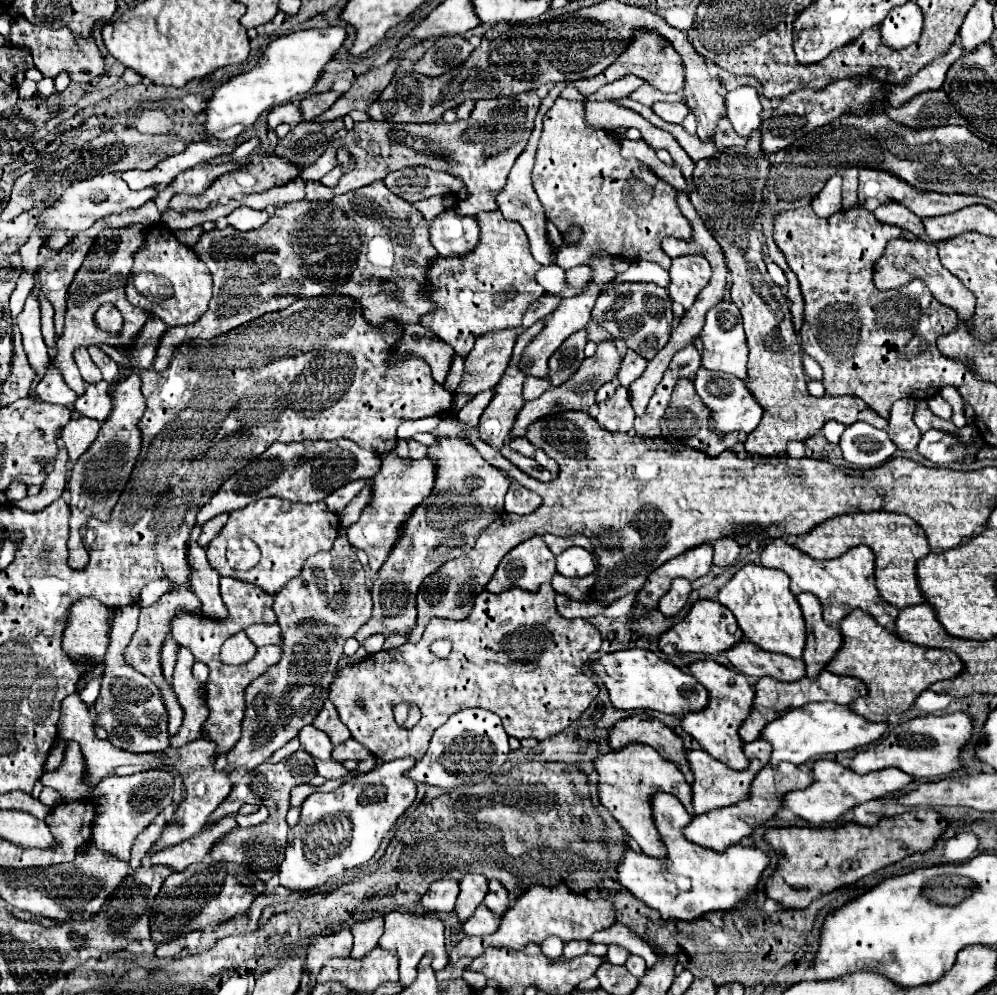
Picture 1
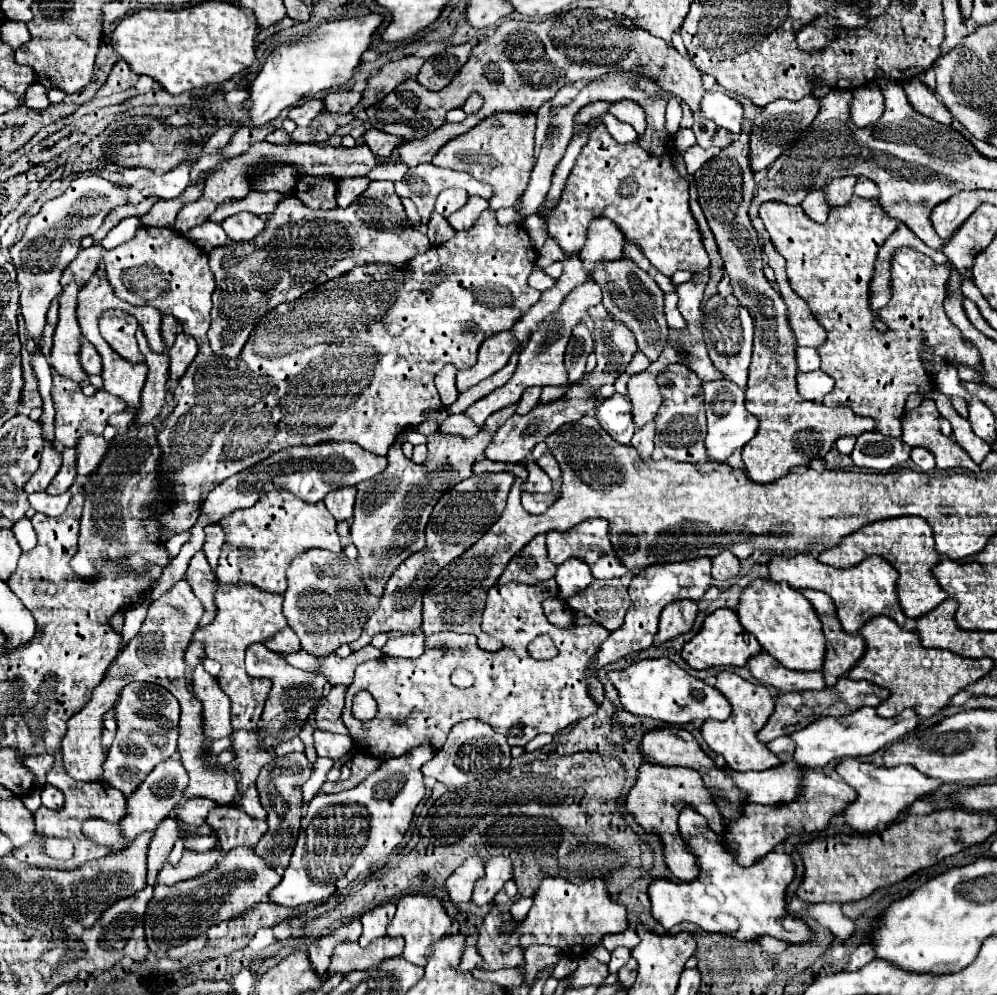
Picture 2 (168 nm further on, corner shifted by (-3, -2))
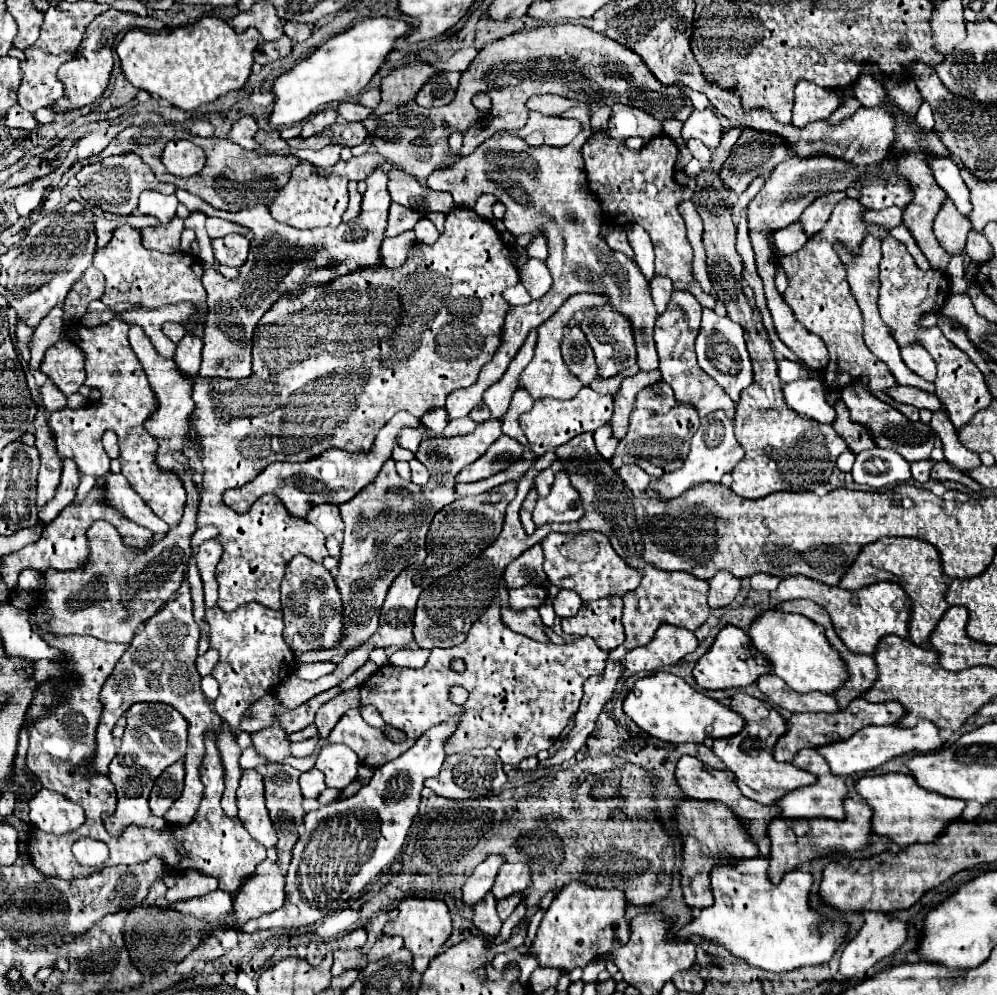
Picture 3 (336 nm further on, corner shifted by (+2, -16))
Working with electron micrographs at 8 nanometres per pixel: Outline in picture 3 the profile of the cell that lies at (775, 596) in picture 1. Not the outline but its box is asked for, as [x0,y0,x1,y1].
[748,608,848,694]

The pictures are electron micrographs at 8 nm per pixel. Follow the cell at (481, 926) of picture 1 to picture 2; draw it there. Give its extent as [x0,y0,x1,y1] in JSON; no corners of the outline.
[511,896,533,922]

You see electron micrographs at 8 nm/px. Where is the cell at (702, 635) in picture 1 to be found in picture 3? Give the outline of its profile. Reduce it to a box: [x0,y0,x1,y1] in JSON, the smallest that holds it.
[692,626,772,690]

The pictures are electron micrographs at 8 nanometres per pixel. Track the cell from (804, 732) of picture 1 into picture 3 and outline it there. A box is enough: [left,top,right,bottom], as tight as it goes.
[816,720,942,776]

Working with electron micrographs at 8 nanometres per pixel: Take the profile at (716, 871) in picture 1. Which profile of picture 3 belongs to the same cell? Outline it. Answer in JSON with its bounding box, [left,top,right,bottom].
[676,858,846,972]

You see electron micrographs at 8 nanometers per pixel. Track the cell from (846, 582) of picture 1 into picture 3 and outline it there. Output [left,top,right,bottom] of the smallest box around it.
[772,576,910,654]

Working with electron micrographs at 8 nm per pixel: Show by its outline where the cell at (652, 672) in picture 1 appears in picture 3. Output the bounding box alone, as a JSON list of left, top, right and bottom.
[624,672,744,744]

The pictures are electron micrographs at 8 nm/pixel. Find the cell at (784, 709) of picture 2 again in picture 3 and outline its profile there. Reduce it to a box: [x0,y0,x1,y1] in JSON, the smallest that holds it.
[774,698,904,762]

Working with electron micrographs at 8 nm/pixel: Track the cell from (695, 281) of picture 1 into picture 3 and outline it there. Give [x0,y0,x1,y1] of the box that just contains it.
[654,290,736,420]

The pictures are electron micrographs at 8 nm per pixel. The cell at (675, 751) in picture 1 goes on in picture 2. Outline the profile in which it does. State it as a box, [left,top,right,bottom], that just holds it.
[641,726,717,774]

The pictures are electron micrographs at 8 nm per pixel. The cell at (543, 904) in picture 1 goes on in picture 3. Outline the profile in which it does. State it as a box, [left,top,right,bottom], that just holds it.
[530,882,630,972]

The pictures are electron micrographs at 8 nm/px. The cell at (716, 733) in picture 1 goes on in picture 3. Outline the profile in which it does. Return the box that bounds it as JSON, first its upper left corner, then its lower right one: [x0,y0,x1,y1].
[712,692,814,804]

